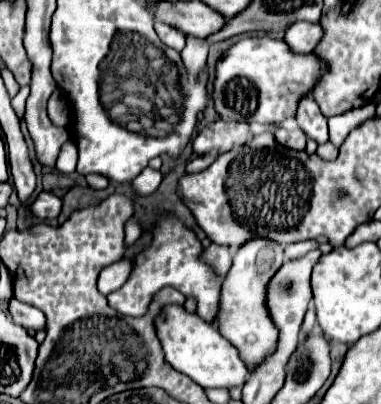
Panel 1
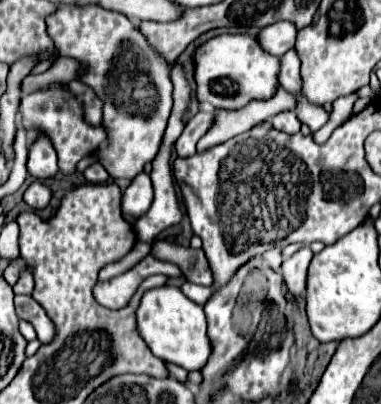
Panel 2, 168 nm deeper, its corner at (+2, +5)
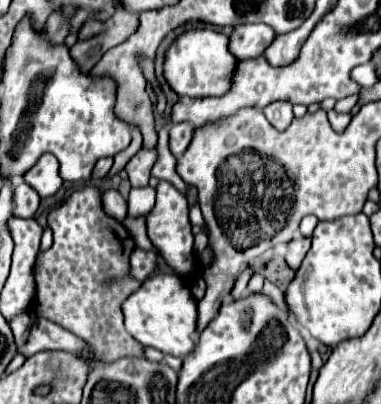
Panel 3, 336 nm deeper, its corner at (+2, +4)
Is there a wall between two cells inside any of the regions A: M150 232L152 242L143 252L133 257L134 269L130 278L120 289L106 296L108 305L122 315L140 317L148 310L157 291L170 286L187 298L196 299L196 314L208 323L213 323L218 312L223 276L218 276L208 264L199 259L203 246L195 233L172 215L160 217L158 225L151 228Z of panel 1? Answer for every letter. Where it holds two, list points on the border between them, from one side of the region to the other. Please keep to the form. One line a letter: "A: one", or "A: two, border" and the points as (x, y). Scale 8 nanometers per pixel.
A: one

